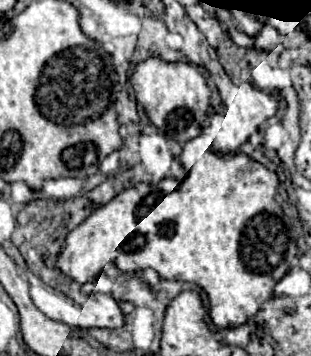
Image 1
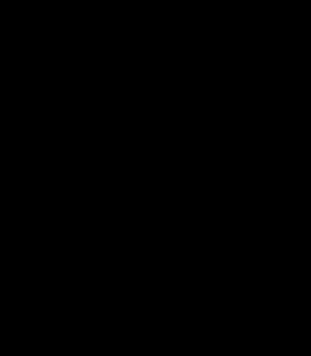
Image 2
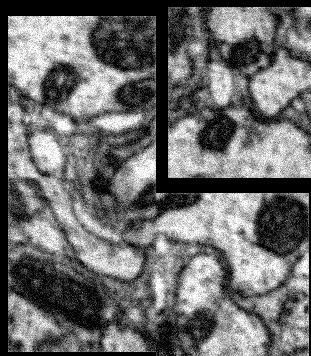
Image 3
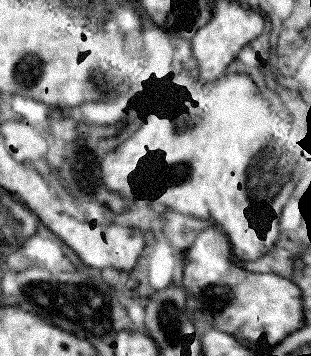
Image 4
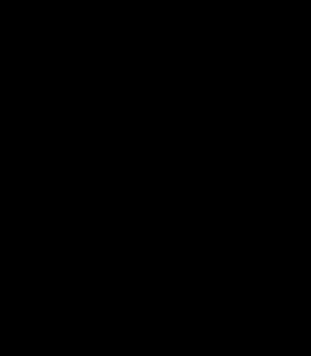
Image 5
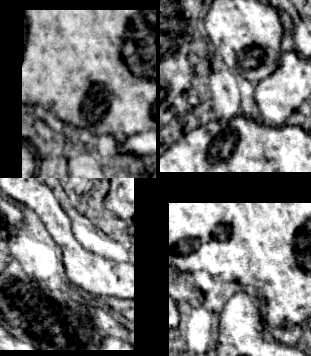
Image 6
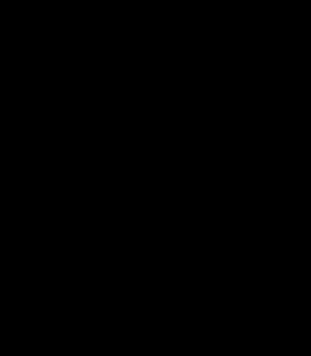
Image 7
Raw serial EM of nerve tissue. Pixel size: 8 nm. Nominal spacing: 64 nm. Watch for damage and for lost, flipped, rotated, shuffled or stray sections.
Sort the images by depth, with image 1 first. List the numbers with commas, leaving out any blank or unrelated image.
1, 6, 3, 4

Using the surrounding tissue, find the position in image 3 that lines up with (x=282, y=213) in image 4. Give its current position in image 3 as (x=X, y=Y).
(x=301, y=258)

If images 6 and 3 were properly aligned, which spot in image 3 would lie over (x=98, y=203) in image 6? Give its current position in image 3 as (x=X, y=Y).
(x=95, y=185)

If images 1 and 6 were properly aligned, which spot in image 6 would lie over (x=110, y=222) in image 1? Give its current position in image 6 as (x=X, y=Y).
(x=178, y=162)

